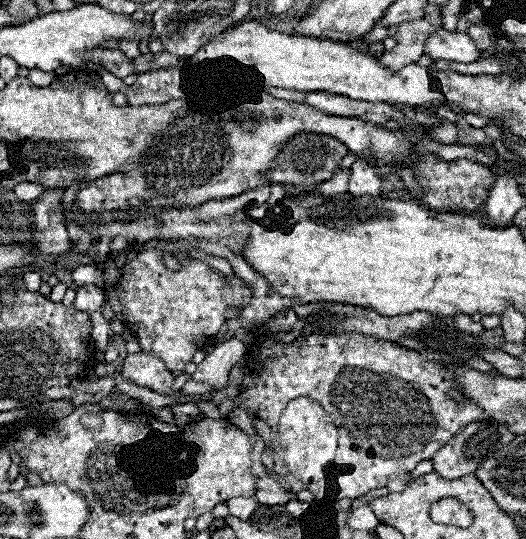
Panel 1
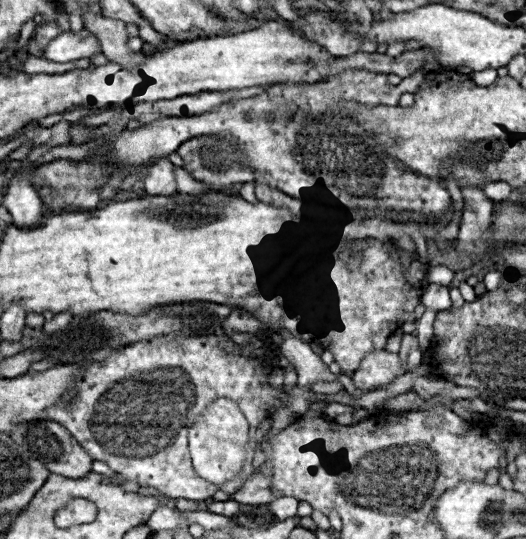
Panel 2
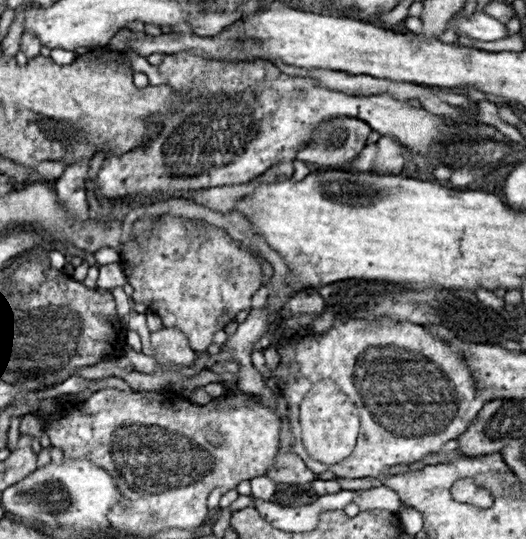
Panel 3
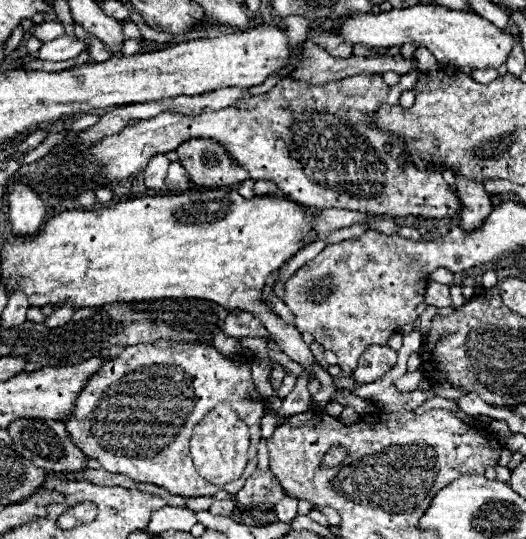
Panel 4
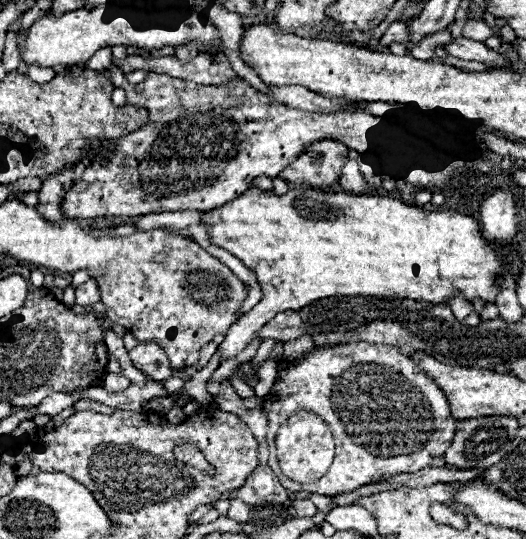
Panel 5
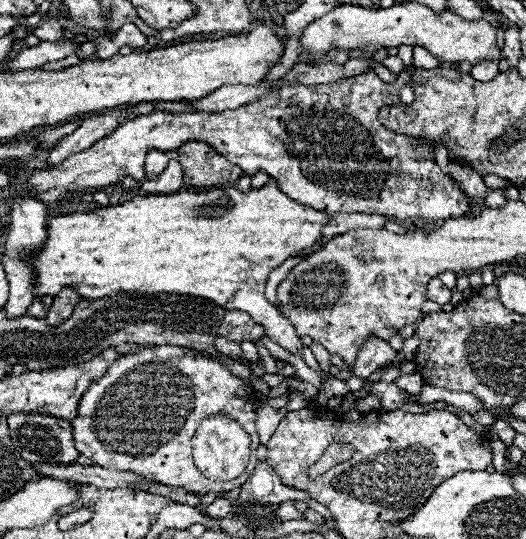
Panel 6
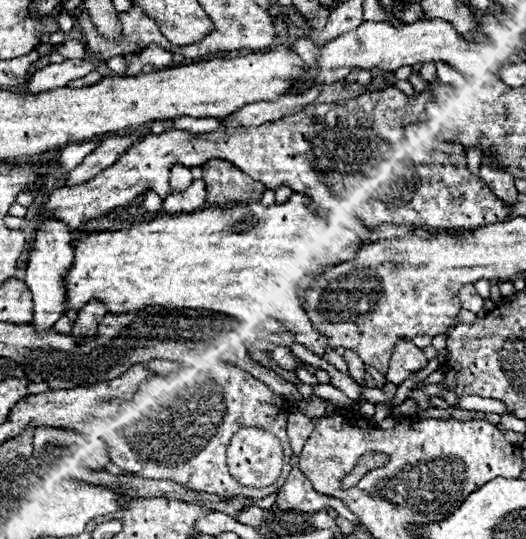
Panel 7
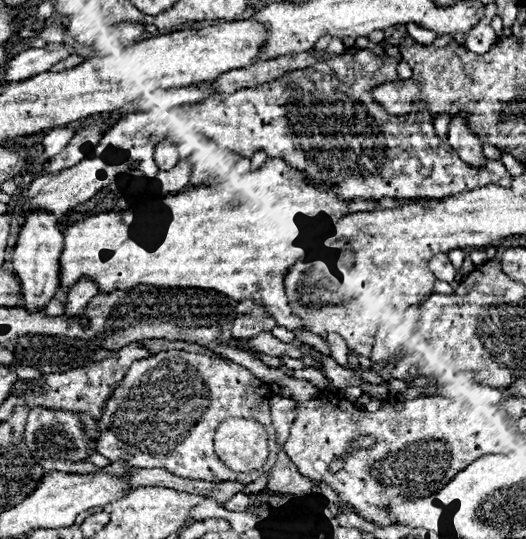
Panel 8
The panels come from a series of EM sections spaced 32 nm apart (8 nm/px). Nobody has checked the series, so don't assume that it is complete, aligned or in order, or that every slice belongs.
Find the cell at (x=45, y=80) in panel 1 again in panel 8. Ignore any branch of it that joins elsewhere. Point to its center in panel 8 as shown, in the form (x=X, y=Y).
(x=482, y=38)

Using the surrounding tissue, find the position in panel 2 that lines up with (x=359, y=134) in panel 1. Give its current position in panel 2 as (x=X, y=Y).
(x=166, y=134)

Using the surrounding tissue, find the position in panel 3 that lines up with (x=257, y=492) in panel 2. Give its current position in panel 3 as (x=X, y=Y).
(x=291, y=472)

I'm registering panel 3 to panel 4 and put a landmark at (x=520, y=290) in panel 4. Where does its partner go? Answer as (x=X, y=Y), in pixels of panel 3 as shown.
(x=27, y=270)

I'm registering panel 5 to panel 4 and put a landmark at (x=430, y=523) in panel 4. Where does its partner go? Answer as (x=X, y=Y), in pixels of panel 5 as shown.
(x=95, y=523)

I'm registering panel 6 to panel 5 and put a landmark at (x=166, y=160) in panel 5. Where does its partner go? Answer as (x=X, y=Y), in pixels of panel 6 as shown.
(x=359, y=160)

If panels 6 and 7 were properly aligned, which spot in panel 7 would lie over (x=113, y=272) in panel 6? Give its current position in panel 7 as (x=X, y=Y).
(x=138, y=290)

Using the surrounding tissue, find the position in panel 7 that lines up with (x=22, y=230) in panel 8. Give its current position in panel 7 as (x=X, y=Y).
(x=35, y=244)

